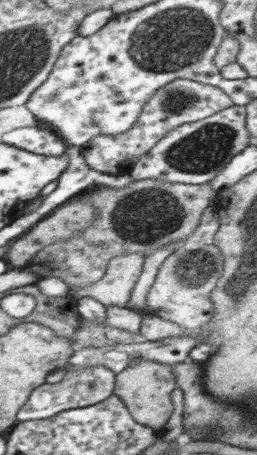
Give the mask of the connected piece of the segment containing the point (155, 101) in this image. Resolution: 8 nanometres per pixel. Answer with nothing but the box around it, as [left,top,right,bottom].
[80,80,234,176]

